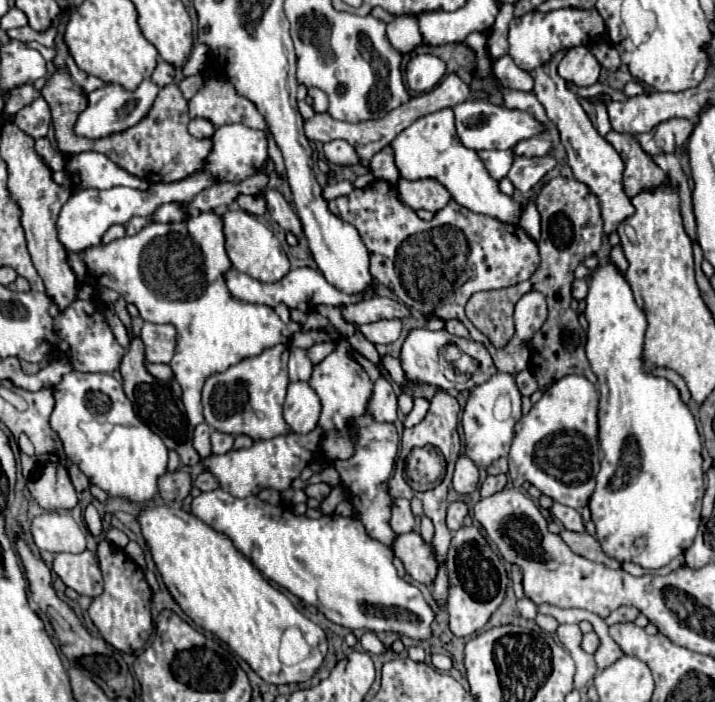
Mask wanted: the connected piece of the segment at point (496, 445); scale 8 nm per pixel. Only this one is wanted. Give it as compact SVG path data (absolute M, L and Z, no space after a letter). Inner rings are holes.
M495 373L489 381L475 387L467 399L467 405L463 409L461 425L465 435L465 455L477 465L477 467L489 467L499 457L509 455L511 439L513 439L513 427L521 419L521 393L515 385L515 377L509 373ZM501 397L509 397L511 401L511 415L509 419L493 419L493 403Z

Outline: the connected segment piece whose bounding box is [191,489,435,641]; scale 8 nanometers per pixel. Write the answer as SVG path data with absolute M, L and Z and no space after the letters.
M213 489L195 497L191 503L191 513L209 527L213 527L217 533L229 537L235 549L243 557L247 557L267 579L291 591L301 601L317 607L333 623L339 623L349 629L367 629L373 633L391 631L397 635L405 635L413 641L431 639L431 623L435 619L431 605L423 599L421 591L413 583L397 575L397 569L393 565L393 551L381 545L379 541L373 541L365 533L365 527L357 517L343 517L337 513L323 515L319 519L297 517L283 505L273 507L261 501L259 497L237 499L231 493L225 493L223 489Z

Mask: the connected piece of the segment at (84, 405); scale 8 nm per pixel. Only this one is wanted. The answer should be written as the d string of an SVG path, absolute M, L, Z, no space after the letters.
M71 371L63 381L53 387L55 411L51 415L51 427L57 431L67 461L75 463L81 473L107 491L111 497L125 497L131 503L149 503L157 493L157 479L167 471L167 449L161 437L157 437L133 411L131 401L123 393L123 383L109 373L79 373Z

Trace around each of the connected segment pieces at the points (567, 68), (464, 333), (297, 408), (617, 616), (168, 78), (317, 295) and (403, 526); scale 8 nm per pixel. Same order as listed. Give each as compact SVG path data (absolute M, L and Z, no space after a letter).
M583 45L571 47L559 63L559 75L577 87L593 85L599 79L599 71L601 71L599 61Z
M447 319L447 321L445 321L445 329L447 329L449 333L457 335L457 337L469 337L469 331L467 331L465 325L463 325L461 321L457 321L457 319Z
M305 381L289 383L287 399L283 407L287 425L295 433L305 435L317 427L319 413L321 413L321 401L317 393L313 393L313 389Z
M619 607L619 609L615 609L605 621L607 621L607 625L621 623L621 621L635 621L637 615L639 615L639 611L637 611L635 607Z
M159 59L157 67L155 67L153 75L151 75L151 81L153 81L155 85L159 85L159 87L165 87L165 85L173 83L173 79L175 79L175 67L169 65L167 61Z
M299 267L299 269L291 269L289 275L285 275L279 283L261 283L237 269L229 269L227 277L227 287L231 291L231 295L239 301L245 303L261 303L267 307L277 307L279 303L285 303L289 309L299 309L303 313L307 311L315 311L317 305L337 305L337 307L347 307L353 303L359 303L363 297L361 295L347 295L341 293L339 289L335 289L331 283L327 283L327 279L323 277L323 273L309 269L309 267Z
M395 499L393 501L393 515L391 515L391 527L397 535L409 533L415 527L415 517L411 513L407 499Z

